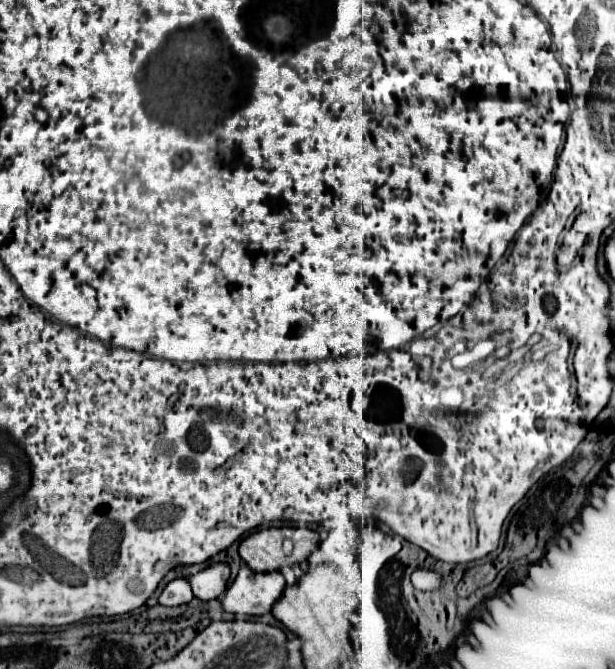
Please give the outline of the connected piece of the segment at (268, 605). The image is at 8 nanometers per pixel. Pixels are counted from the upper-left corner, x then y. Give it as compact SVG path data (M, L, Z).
M242 567L222 597L222 607L234 615L266 615L282 597L284 587L282 573L252 573L252 569Z

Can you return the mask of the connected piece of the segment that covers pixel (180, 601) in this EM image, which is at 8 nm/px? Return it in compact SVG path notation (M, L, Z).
M174 579L172 583L168 583L160 595L160 605L164 607L178 607L184 605L188 601L192 601L192 589L190 583L186 579Z

